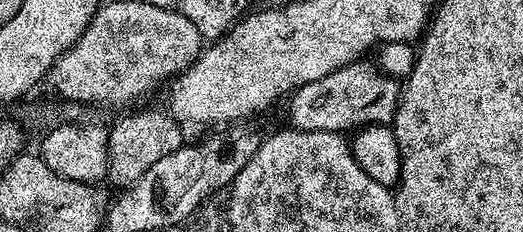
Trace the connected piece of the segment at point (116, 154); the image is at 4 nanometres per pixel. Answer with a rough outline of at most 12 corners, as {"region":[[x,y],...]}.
{"region":[[165,108],[108,129],[109,180],[129,187],[184,143]]}

